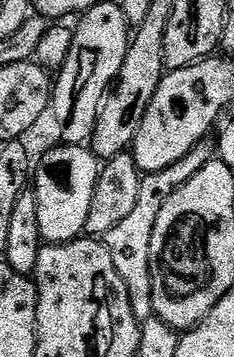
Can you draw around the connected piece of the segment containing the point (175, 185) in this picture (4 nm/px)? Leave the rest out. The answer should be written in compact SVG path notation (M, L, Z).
M205 140L196 147L192 147L192 151L188 151L188 155L180 159L180 163L172 163L172 167L164 167L164 171L143 173L135 209L121 223L116 223L116 227L112 227L112 231L108 231L105 235L106 250L112 255L112 263L120 279L124 279L124 287L128 291L134 317L140 323L154 316L150 260L152 259L152 231L156 231L156 218L159 217L164 203L168 203L168 199L172 199L172 195L176 195L176 191L180 191L180 187L184 187L184 183L188 183L188 179L192 179L192 175L196 175L200 167L215 160L215 157L215 146L209 140Z

